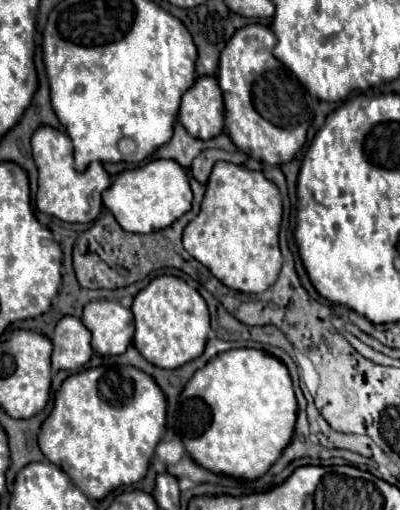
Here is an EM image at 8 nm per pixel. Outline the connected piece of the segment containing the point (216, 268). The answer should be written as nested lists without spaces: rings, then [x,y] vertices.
[[[229,162],[215,164],[207,182],[201,210],[183,232],[183,246],[227,288],[245,294],[259,294],[273,286],[281,272],[281,212],[279,188],[261,172]]]

